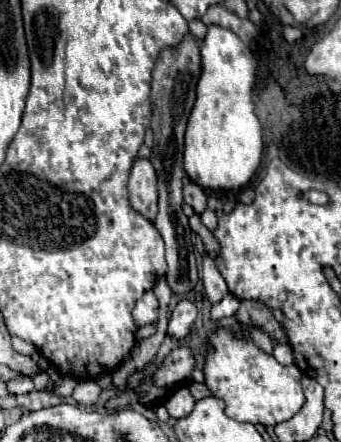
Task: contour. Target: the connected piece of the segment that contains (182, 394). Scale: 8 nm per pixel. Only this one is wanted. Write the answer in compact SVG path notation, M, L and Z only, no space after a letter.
M180 387L180 389L174 391L174 393L170 395L170 399L166 401L166 409L168 409L170 417L180 419L180 417L186 417L186 415L192 411L194 403L196 403L196 401L194 401L194 397L190 395L188 387Z

